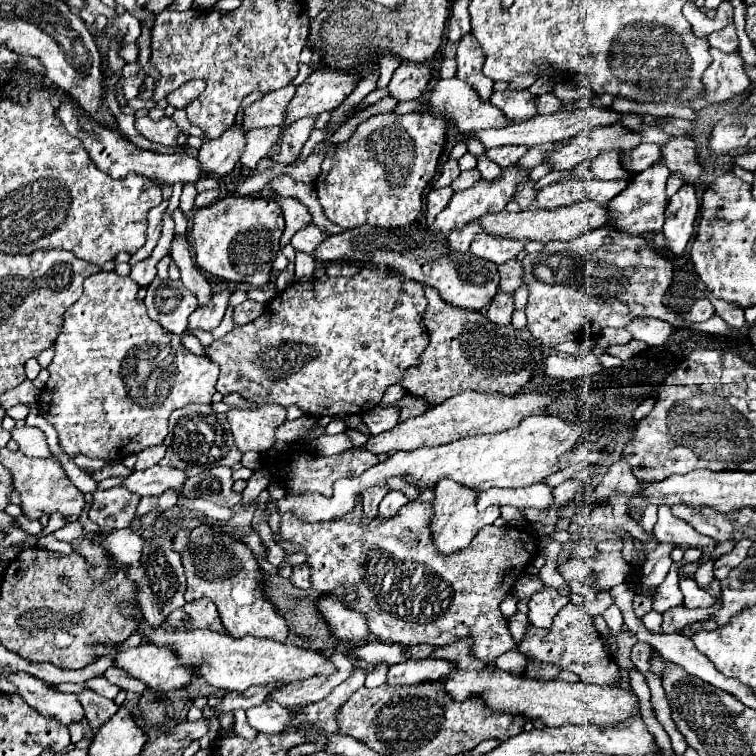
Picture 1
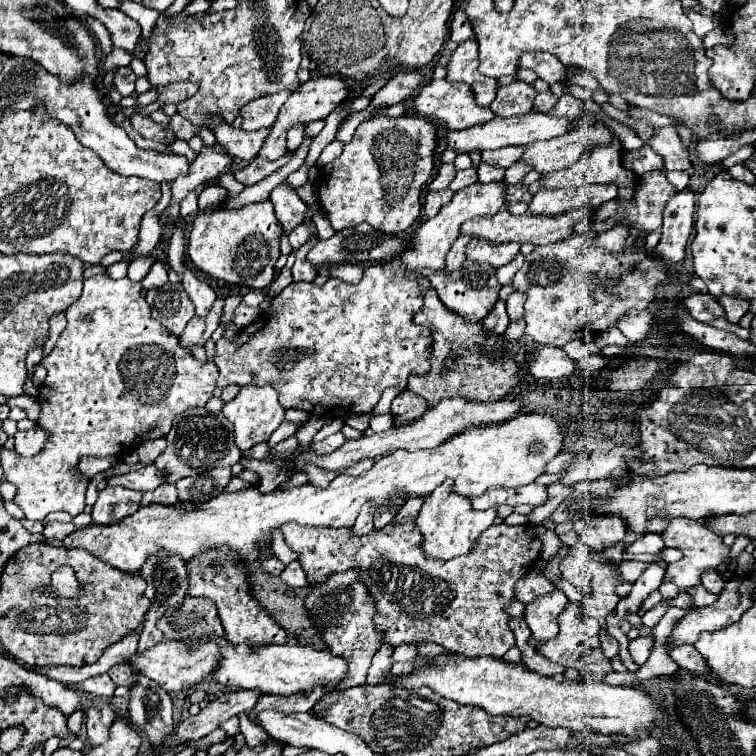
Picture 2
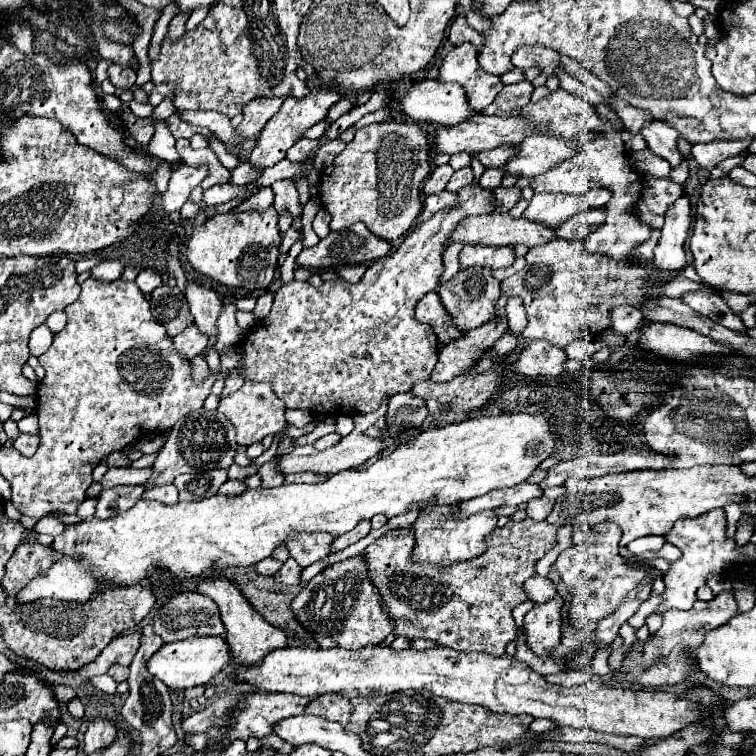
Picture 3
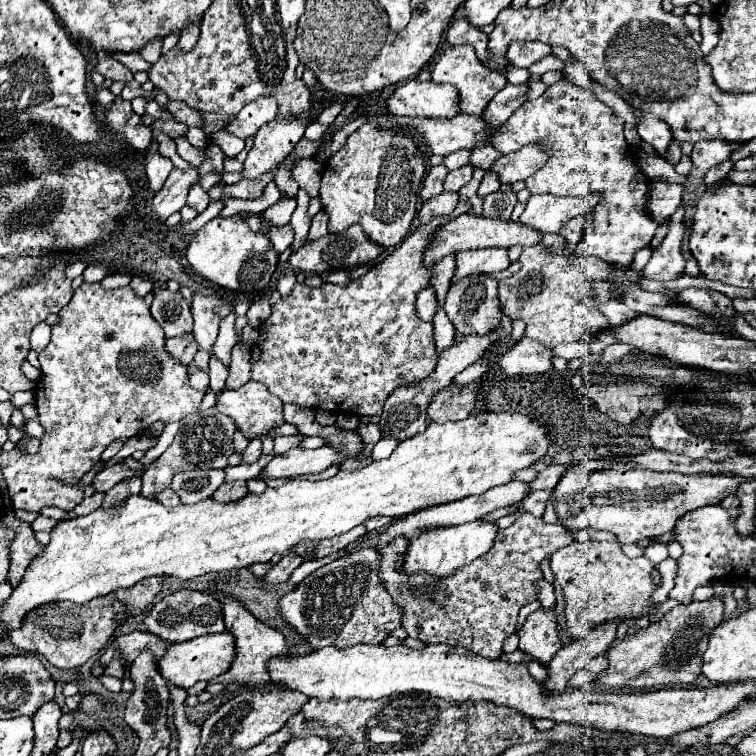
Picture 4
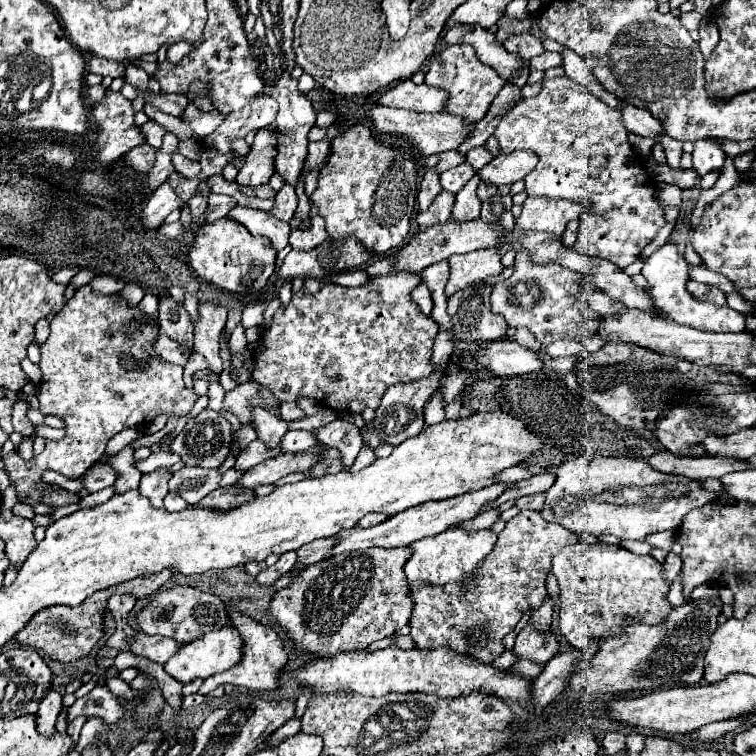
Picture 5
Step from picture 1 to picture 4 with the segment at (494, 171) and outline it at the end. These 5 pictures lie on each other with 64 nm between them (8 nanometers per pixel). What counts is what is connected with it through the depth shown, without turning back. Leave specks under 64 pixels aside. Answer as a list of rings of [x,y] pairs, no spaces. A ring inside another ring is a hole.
[[[488,172],[488,174],[482,178],[482,184],[480,184],[480,188],[478,188],[478,196],[480,196],[480,198],[484,198],[484,196],[488,196],[488,194],[496,192],[498,188],[500,188],[498,176],[496,176],[496,174],[492,174],[492,172]]]

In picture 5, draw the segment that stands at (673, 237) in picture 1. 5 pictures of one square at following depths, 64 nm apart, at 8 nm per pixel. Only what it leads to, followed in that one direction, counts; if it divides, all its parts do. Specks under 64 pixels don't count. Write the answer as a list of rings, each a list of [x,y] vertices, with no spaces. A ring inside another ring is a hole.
[[[668,240],[662,248],[658,248],[642,268],[642,276],[648,282],[648,288],[644,290],[650,300],[652,300],[652,310],[650,314],[660,316],[660,318],[670,318],[678,324],[686,324],[690,328],[698,328],[702,332],[742,332],[746,314],[736,312],[730,306],[714,306],[712,302],[704,302],[698,298],[692,298],[686,290],[688,282],[688,270],[686,270],[686,260],[684,256],[678,254],[676,244]]]

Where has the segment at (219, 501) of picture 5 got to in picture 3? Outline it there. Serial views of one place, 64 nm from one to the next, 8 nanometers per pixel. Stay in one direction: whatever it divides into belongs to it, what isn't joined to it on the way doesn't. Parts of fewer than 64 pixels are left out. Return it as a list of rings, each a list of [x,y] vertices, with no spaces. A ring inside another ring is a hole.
[[[226,480],[222,484],[222,490],[218,490],[220,494],[228,494],[228,496],[238,496],[246,490],[246,484],[240,482],[240,480]]]

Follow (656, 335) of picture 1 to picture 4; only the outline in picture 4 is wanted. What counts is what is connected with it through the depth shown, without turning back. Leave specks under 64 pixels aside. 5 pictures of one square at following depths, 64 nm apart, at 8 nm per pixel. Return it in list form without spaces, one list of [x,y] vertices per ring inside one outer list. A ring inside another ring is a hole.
[[[608,300],[606,304],[598,304],[598,306],[600,306],[600,312],[610,320],[610,324],[622,324],[624,320],[638,314],[628,306],[624,306],[620,300]]]

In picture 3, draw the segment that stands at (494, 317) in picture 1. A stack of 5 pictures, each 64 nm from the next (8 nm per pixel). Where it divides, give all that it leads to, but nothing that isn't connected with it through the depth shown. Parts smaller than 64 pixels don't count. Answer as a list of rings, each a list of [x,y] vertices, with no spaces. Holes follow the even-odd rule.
[[[496,316],[492,322],[462,334],[458,340],[446,344],[440,350],[438,364],[430,376],[432,382],[446,382],[476,364],[476,360],[494,346],[494,342],[506,332],[506,318]]]

